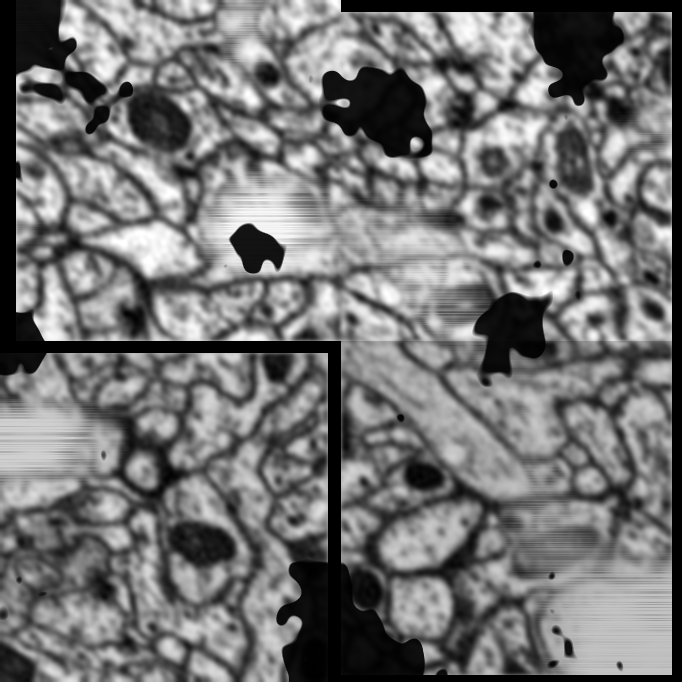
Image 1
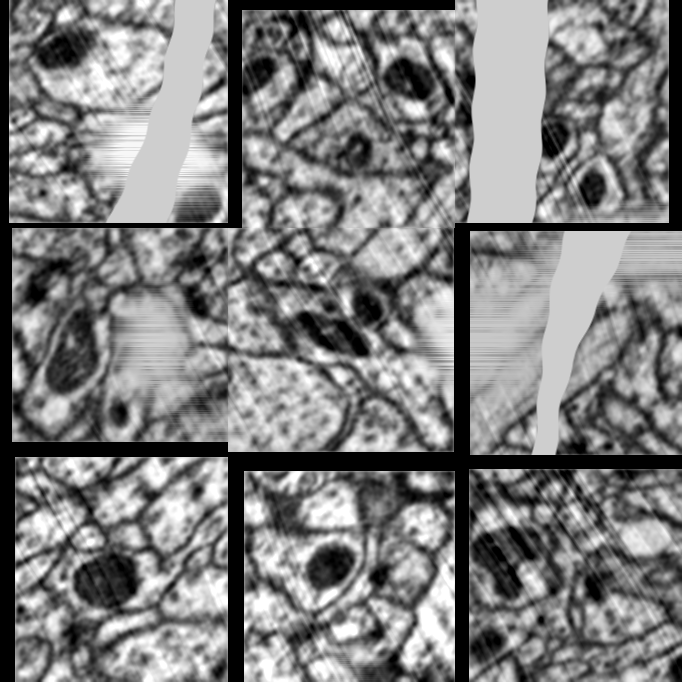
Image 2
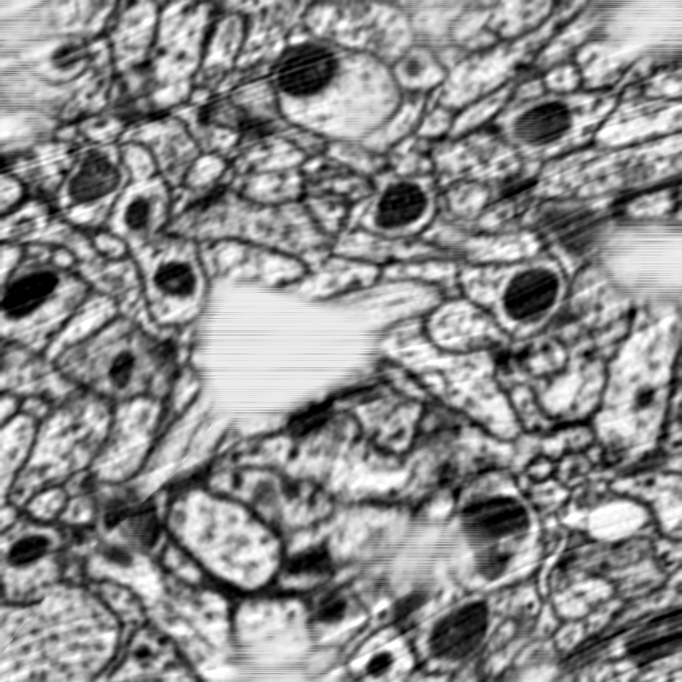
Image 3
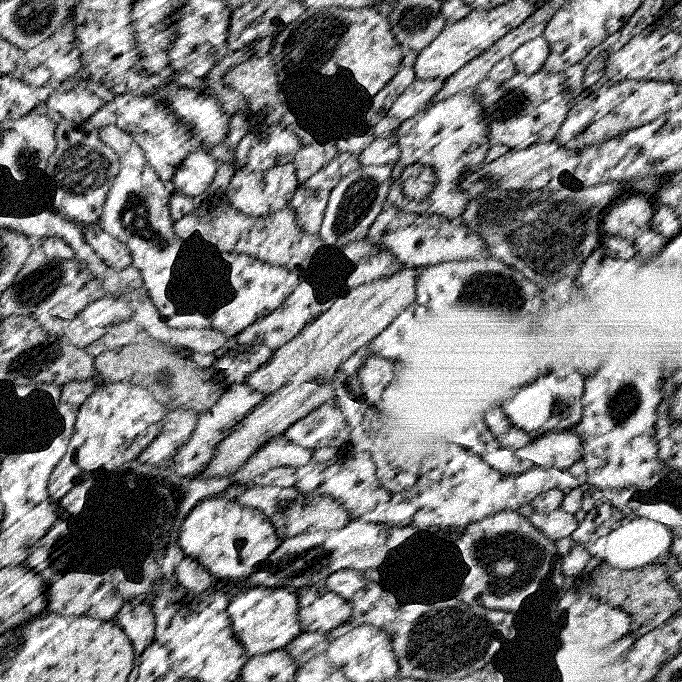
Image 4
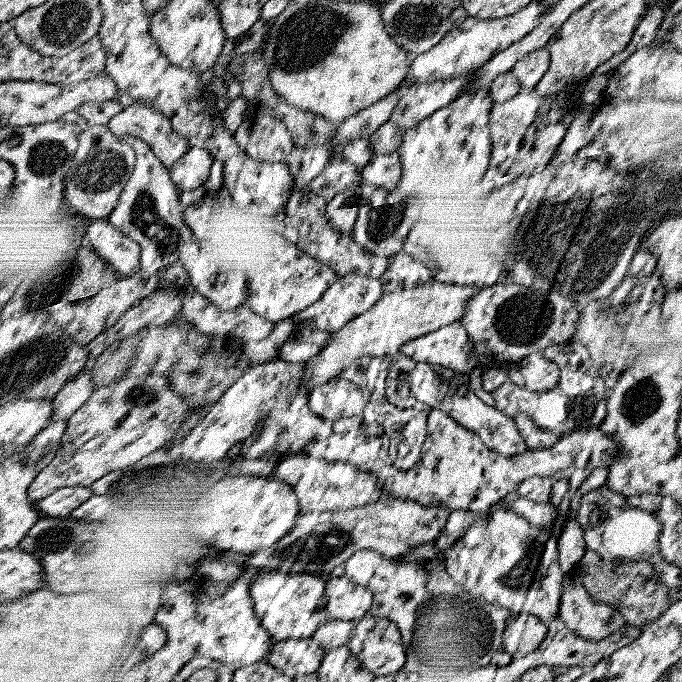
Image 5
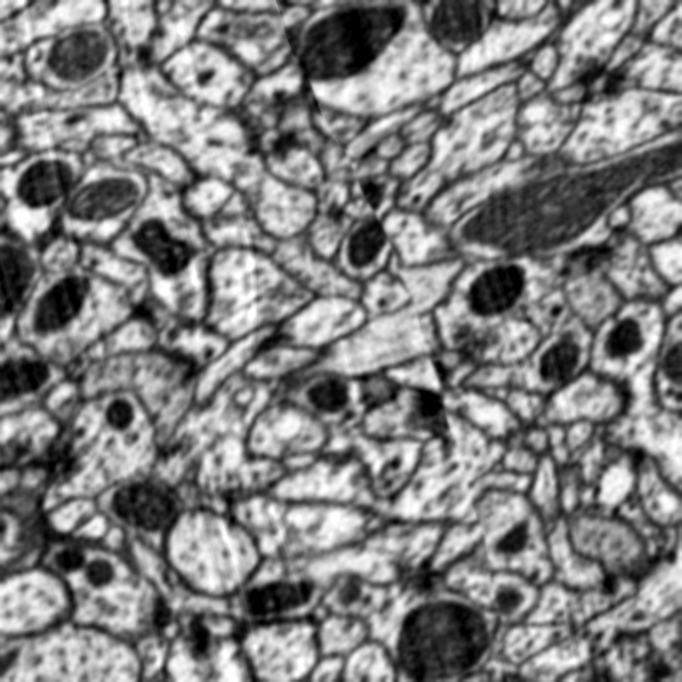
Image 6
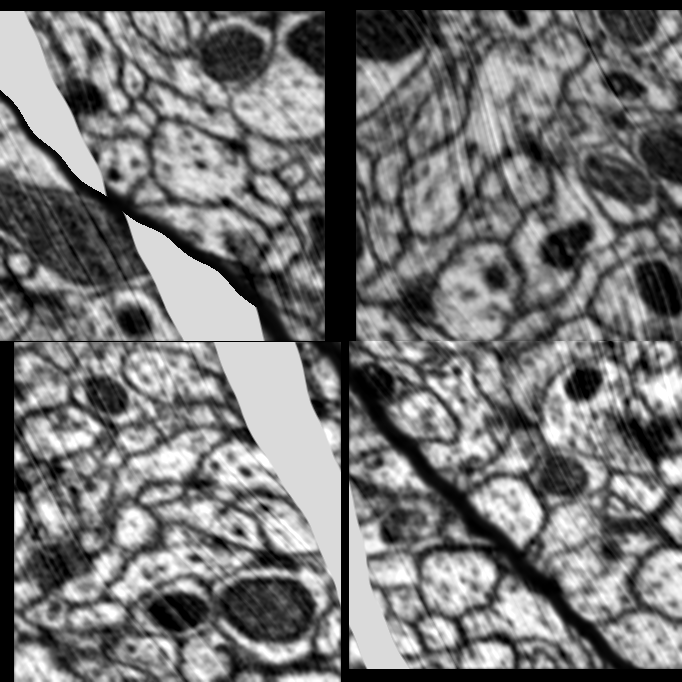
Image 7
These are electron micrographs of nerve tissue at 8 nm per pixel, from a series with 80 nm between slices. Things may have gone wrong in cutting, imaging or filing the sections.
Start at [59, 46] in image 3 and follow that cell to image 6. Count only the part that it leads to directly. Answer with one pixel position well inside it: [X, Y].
[79, 55]

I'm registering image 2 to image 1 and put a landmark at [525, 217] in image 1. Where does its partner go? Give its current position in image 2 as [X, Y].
[121, 410]

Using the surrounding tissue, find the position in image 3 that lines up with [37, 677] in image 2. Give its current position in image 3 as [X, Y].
[482, 218]

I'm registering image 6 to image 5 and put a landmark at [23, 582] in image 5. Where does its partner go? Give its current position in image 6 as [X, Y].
[42, 607]

